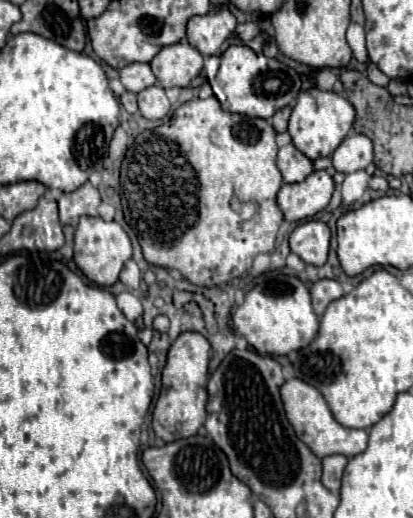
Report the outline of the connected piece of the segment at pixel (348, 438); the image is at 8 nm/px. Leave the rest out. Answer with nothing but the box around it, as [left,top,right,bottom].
[280,379,368,457]

